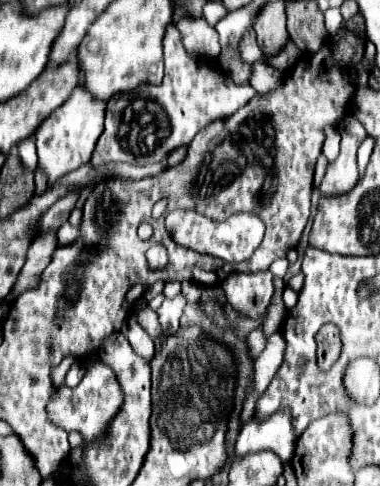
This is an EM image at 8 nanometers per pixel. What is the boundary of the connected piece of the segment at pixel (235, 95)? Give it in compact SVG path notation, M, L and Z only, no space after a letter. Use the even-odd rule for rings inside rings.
M175 25L167 27L167 35L163 39L163 58L165 72L160 84L143 85L133 91L113 95L107 101L105 129L97 141L97 149L93 151L93 165L111 161L125 161L131 165L163 161L173 149L189 145L195 133L205 129L211 121L235 113L239 107L243 107L249 99L257 95L251 85L235 85L225 73L215 71L207 63L193 61L185 53ZM145 87L149 91L155 89L154 101L127 103L131 97L135 97L135 93L143 91Z

